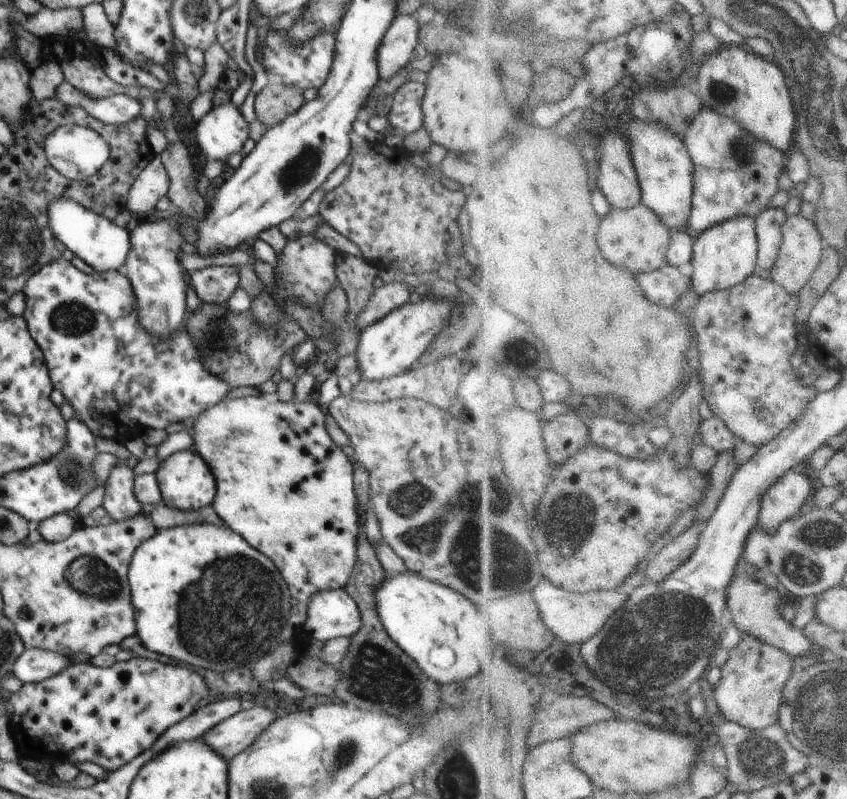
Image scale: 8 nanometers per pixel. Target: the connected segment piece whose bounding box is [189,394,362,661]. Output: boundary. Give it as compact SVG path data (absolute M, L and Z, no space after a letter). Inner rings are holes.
M264 395L247 396L239 399L221 400L218 404L206 408L206 410L192 421L192 428L189 432L195 442L195 452L198 453L209 466L216 479L216 494L213 500L212 508L214 512L223 520L224 524L231 528L236 534L244 537L248 544L252 545L257 551L264 553L269 559L272 559L274 566L282 575L284 582L288 585L291 596L289 608L289 617L287 630L280 635L280 642L287 641L294 648L295 661L303 656L305 648L302 638L306 634L304 630L307 621L307 610L311 598L317 593L329 590L338 590L346 588L350 575L356 564L357 542L361 532L361 522L359 521L359 500L355 493L353 481L353 464L349 459L347 449L338 447L326 431L324 424L325 412L314 402L292 400L288 402L268 402Z

